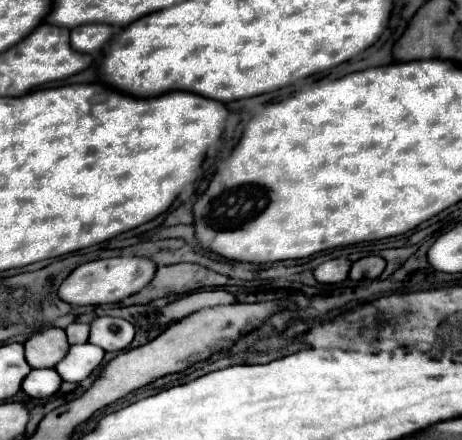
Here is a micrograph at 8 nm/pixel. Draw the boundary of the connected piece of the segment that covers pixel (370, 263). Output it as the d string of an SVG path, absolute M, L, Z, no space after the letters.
M365 256L351 266L349 278L351 280L363 280L363 278L375 280L381 276L383 270L385 270L385 260L381 256Z

